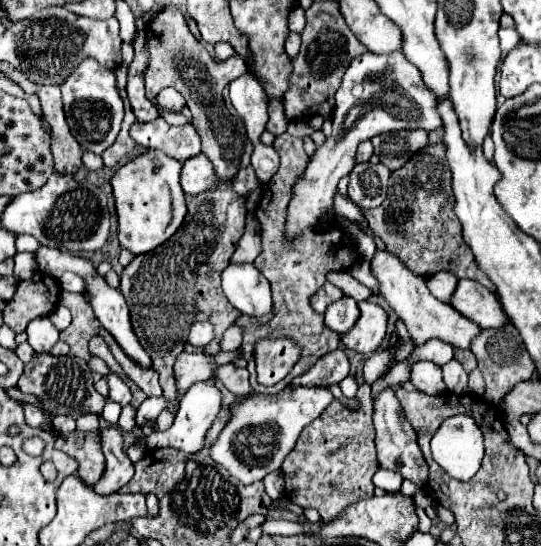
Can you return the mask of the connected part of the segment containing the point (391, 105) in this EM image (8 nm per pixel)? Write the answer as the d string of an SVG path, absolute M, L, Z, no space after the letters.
M366 52L356 58L356 62L348 66L340 90L336 92L332 136L322 146L318 146L316 154L308 162L304 178L296 184L294 198L288 208L286 236L292 240L306 226L316 226L328 214L332 214L332 198L336 192L336 184L342 176L352 172L356 164L356 146L362 140L370 140L376 134L404 128L424 128L426 132L438 130L442 128L442 118L436 106L438 98L430 94L430 90L424 86L420 70L410 64L402 52Z

